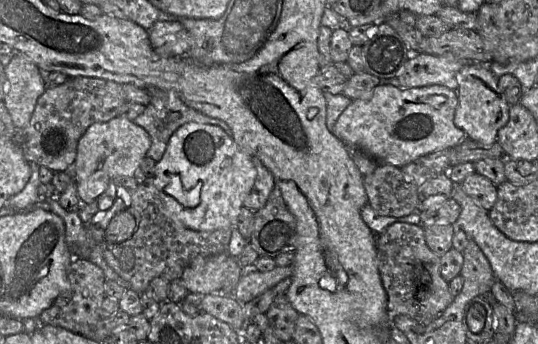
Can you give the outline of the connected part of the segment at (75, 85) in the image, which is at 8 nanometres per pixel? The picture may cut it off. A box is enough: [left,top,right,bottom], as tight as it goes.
[16,78,126,172]

